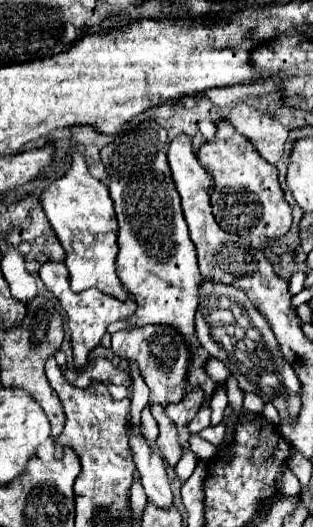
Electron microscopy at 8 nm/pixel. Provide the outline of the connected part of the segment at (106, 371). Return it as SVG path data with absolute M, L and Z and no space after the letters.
M95 359L93 363L89 363L87 367L79 369L71 383L75 387L87 387L91 381L101 381L101 383L113 383L113 385L131 385L131 377L129 371L115 367L109 359Z

